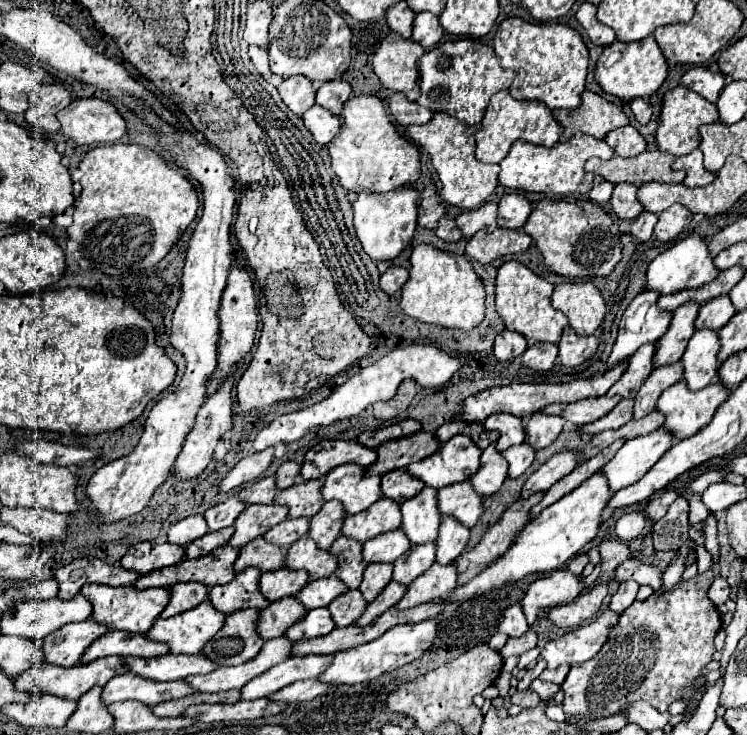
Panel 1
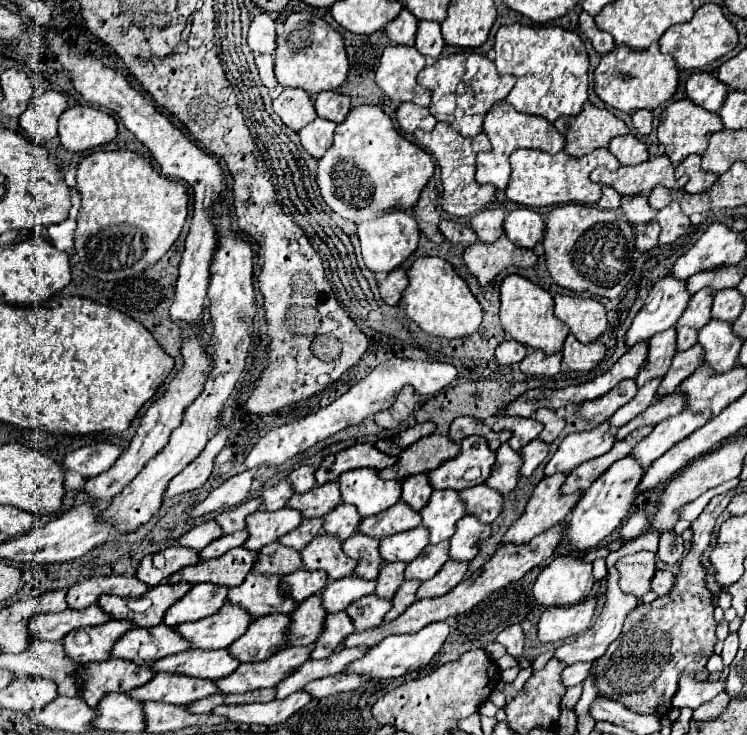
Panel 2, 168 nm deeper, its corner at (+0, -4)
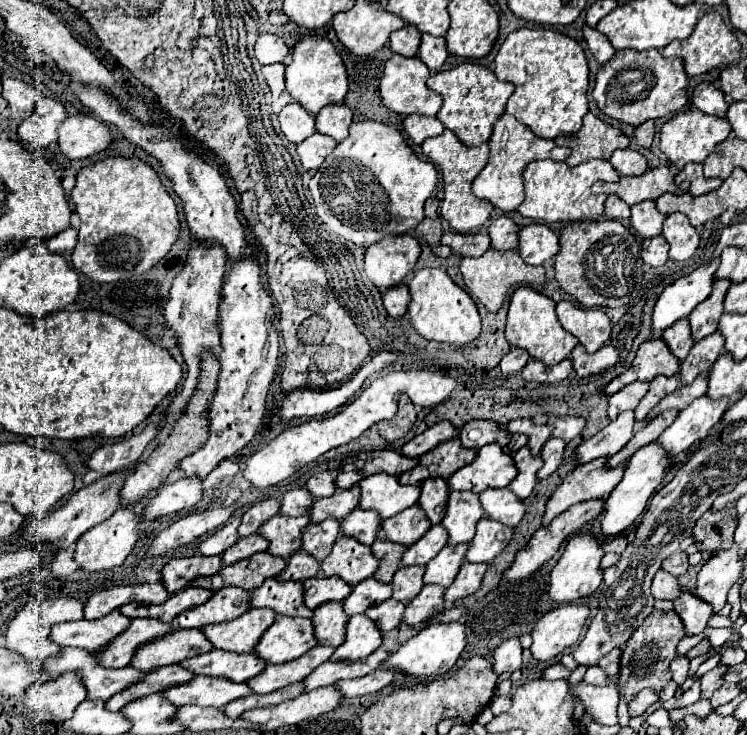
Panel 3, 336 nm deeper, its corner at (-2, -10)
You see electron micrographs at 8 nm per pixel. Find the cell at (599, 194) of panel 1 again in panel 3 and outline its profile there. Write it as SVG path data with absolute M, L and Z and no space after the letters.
M610 195L610 197L606 199L606 211L604 211L604 215L606 215L608 219L626 221L626 219L630 219L630 207L628 207L620 197Z

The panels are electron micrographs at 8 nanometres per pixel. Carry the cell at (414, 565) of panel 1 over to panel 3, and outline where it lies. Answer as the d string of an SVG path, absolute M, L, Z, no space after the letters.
M446 545L428 565L424 573L424 583L438 583L450 587L464 563L468 545Z

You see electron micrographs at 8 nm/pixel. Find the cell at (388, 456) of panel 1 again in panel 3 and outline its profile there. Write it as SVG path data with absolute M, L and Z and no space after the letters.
M450 439L422 455L420 463L412 471L402 473L398 479L402 485L418 485L430 477L448 479L460 467L472 463L476 459L476 453L478 453L476 449L462 447L460 439Z

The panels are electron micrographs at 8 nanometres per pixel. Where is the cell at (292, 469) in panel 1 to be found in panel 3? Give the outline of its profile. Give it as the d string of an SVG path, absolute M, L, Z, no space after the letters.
M324 471L324 473L318 473L318 475L312 475L306 483L308 491L314 495L314 499L320 499L320 497L330 497L334 491L336 491L336 483L334 483L334 475Z

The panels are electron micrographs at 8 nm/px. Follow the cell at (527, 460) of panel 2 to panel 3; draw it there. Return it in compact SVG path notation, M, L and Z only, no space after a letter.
M548 439L544 449L542 449L542 459L544 459L544 467L538 471L538 479L544 479L548 475L552 475L564 459L564 449L566 449L566 441L564 439Z

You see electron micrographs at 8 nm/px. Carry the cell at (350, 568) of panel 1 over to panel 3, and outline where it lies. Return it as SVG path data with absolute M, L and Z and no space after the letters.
M378 539L372 545L372 553L380 561L380 567L374 577L382 583L390 583L394 573L400 569L400 559L402 559L404 551L406 551L406 547L400 543L392 543L388 539Z

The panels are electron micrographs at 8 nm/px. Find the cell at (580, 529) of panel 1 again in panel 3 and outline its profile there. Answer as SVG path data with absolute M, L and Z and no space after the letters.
M658 441L642 447L640 451L636 451L630 457L630 461L626 465L624 479L616 485L616 489L610 493L610 497L604 503L604 511L602 511L602 533L606 537L620 535L624 529L628 529L636 521L636 517L646 509L648 499L658 489L658 485L662 483L668 467L672 463L674 463L674 457L668 455L668 451L664 451Z

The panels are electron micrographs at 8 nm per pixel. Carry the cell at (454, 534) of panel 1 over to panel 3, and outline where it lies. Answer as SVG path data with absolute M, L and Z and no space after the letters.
M480 519L476 527L476 535L470 541L470 549L466 559L472 563L490 563L496 555L504 551L512 539L512 527L504 527L494 519Z

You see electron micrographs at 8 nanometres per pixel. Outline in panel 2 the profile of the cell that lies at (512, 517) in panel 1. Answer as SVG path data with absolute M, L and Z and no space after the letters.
M556 473L554 477L542 479L530 495L526 511L502 537L502 543L524 545L534 539L538 533L552 529L556 523L564 521L570 509L576 505L580 493L560 495L560 485L566 479L566 473Z

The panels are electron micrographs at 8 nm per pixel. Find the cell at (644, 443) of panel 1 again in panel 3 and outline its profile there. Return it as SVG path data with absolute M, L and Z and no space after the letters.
M702 395L680 411L676 421L658 437L658 441L672 455L686 453L692 445L710 435L712 427L722 419L726 409L728 399L706 399L706 395Z

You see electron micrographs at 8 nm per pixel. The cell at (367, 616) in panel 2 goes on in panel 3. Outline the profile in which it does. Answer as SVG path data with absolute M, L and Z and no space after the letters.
M388 599L382 605L370 607L366 611L366 615L380 627L380 631L392 631L394 627L398 627L402 623L402 615L404 615L404 603L398 603L396 599Z

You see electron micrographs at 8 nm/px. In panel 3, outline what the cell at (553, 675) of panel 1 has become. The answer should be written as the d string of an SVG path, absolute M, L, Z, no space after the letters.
M598 665L590 667L586 671L586 675L584 675L584 683L588 683L588 685L600 685L600 687L604 687L604 685L610 685L610 683L616 683L616 681L618 681L616 677L608 677Z

